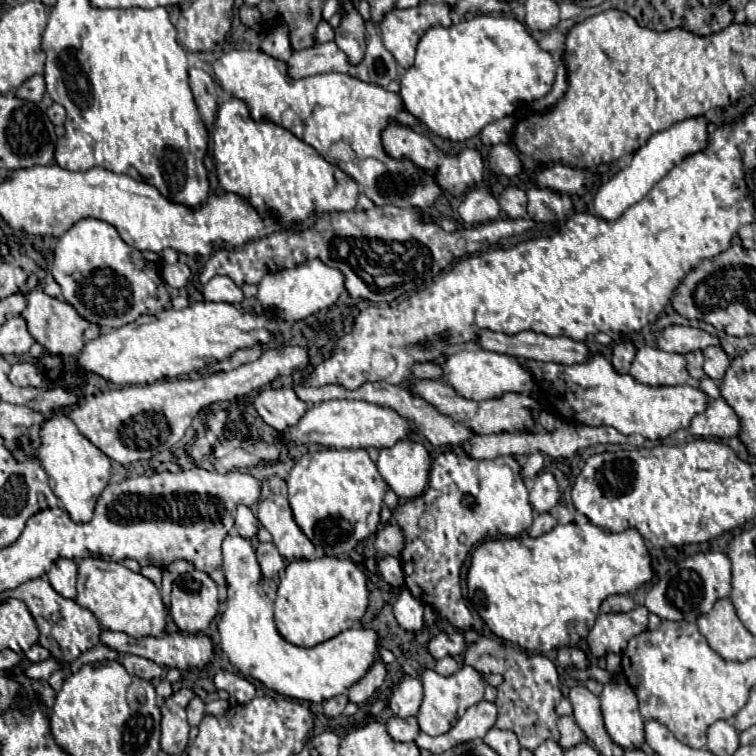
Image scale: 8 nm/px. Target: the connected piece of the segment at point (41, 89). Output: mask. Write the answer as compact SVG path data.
M33 75L33 77L29 77L29 79L15 91L17 97L21 97L23 101L33 101L33 103L39 103L41 97L43 97L43 93L45 93L45 79L43 79L43 75Z

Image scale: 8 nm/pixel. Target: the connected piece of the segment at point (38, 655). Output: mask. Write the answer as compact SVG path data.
M33 645L27 653L25 653L25 657L31 661L31 663L37 663L37 661L45 661L45 659L49 659L51 655L49 655L49 651L45 649L45 647L41 647L41 645Z

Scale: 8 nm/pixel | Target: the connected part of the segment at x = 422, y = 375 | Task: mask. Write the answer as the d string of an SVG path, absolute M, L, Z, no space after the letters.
M417 363L413 365L413 375L417 379L443 379L441 377L441 367L435 363Z

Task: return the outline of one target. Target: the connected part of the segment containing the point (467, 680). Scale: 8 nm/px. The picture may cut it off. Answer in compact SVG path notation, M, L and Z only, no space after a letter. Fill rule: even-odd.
M463 665L451 677L443 677L435 671L425 671L421 677L421 683L425 689L425 697L423 697L421 709L417 713L417 723L419 723L421 731L429 733L431 737L447 733L457 723L457 717L461 717L461 713L465 713L465 709L477 705L477 701L483 701L483 691L485 691L483 677L479 671L475 671L469 665Z

